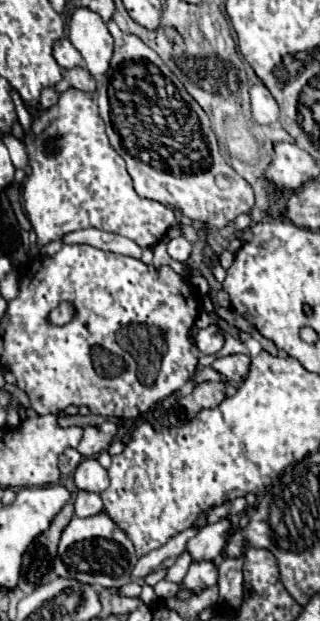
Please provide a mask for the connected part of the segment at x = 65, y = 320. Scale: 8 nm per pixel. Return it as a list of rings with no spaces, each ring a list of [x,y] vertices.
[[[61,302],[57,308],[53,308],[47,316],[47,320],[53,326],[65,326],[75,318],[75,306],[71,302]]]

